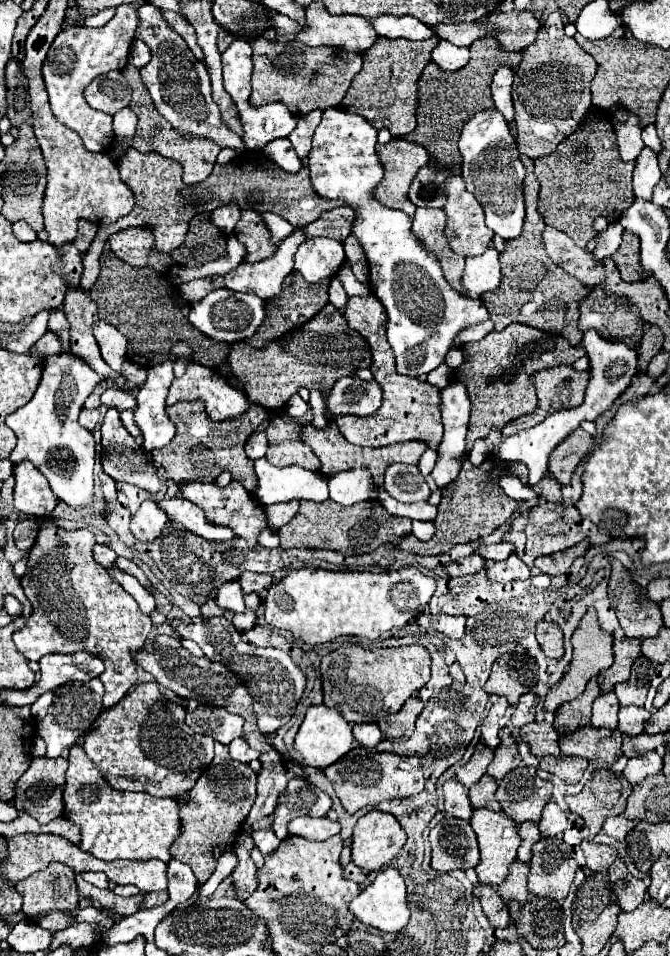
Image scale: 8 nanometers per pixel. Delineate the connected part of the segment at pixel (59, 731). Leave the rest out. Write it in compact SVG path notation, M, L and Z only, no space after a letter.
M93 678L85 684L63 684L61 688L55 690L53 696L53 704L49 706L47 716L41 720L41 732L39 736L45 740L47 744L47 758L57 758L63 754L63 750L69 750L81 734L89 732L93 728L93 722L97 720L97 716L103 712L103 684L99 678Z

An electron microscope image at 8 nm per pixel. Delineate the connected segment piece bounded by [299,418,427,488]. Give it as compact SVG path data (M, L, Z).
M329 418L329 424L323 430L317 430L317 428L313 428L309 424L309 426L301 426L299 432L301 432L301 442L305 442L313 450L313 454L319 458L319 462L321 462L319 472L323 476L335 476L337 472L345 472L345 470L353 470L353 468L369 468L373 484L377 488L383 488L385 468L389 468L391 464L397 464L397 462L417 464L419 456L427 450L427 444L421 444L421 442L415 442L415 440L413 442L391 444L391 446L385 446L385 448L363 448L363 446L355 446L355 444L347 442L345 436L341 436L341 432L337 430L333 418Z

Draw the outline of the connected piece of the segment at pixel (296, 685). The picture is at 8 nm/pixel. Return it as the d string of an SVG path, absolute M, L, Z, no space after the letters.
M211 618L207 622L193 624L173 620L173 628L179 632L181 638L189 638L195 644L199 644L199 648L209 660L225 664L225 668L231 668L231 672L243 680L245 688L249 688L249 694L253 696L253 712L257 716L257 726L263 734L273 734L277 728L289 722L305 690L305 674L289 658L287 652L277 648L253 646L245 640L241 632L233 628L233 624L227 618Z

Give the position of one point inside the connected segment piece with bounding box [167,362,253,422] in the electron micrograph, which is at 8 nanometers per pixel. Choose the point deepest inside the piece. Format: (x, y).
(222, 401)

